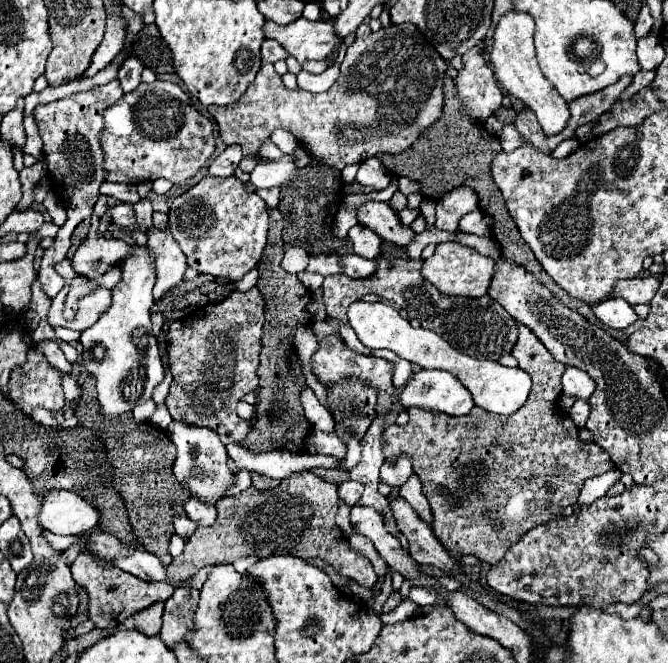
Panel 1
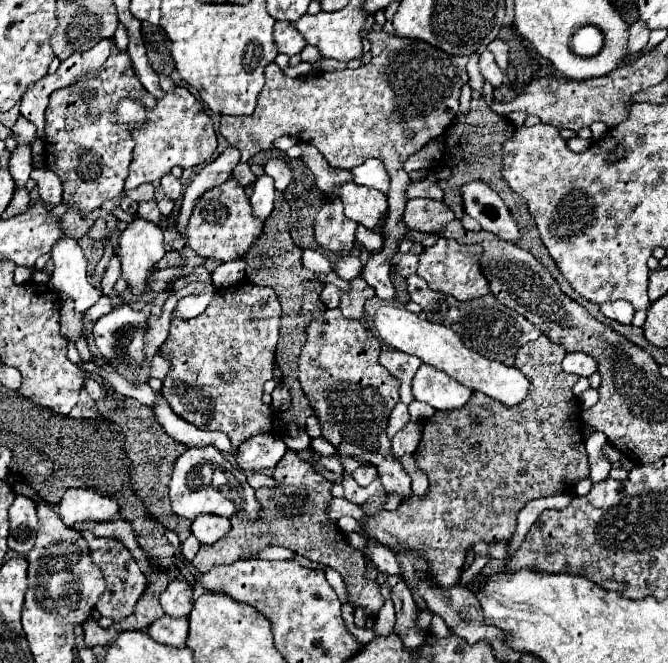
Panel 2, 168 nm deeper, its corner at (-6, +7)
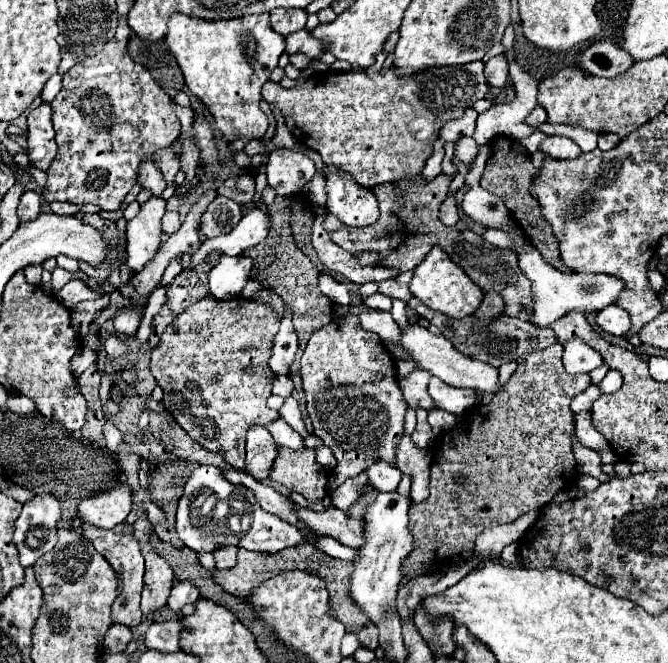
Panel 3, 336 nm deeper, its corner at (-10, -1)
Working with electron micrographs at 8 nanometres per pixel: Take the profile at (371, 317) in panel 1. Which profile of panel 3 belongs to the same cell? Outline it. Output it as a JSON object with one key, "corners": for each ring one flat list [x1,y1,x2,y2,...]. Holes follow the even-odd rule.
{"corners":[[412,324,406,330,402,330,402,346,412,354,412,360,418,362,422,370,428,370,430,374,438,376,442,382,456,386,456,388,472,388,472,390,482,390,482,392,498,392,498,370,492,366,486,366,484,362,466,358,454,346,442,338,440,334,432,334,426,328]]}

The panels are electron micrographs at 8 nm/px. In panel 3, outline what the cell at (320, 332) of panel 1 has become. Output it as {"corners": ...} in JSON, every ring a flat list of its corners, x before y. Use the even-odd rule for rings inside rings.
{"corners":[[336,316,330,324,320,328,308,340,302,360,300,360,300,374,304,382,304,394,308,400,308,416,314,424,314,434,332,448,338,464,334,474,328,482,328,492,336,490,346,478,358,476,376,460,386,460,390,464,396,462,394,446,404,432,404,414,408,410,404,396,396,382,396,366,394,358,390,356,388,348,380,340,378,334,368,332,360,326,358,316]]}

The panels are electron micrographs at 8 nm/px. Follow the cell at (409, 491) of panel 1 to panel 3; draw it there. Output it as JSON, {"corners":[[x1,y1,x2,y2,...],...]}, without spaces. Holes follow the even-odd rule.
{"corners":[[402,436,396,446,396,466,412,476,412,502,420,504,428,498,428,480,430,480,430,464,432,456,428,450,418,448,410,436]]}

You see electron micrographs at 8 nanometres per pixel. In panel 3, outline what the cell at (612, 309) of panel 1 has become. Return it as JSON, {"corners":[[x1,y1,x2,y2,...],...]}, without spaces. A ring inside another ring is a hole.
{"corners":[[606,306,602,312,596,314,596,324,614,336,624,336,630,328,630,316,620,306]]}

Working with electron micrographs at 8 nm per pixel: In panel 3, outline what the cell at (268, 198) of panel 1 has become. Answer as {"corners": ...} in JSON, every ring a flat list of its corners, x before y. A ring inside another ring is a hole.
{"corners":[[290,148,272,150,266,166,268,184,280,196,290,196,300,192,304,184,314,176,314,172,316,172,314,162,306,154]]}

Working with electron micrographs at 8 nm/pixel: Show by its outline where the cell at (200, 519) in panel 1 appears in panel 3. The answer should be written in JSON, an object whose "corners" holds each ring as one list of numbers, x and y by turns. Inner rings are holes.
{"corners":[[228,546,228,548,222,548,222,550,216,550,214,552,214,558,216,558,216,568,218,570,228,570,228,568,234,568,236,564,236,548,234,546]]}

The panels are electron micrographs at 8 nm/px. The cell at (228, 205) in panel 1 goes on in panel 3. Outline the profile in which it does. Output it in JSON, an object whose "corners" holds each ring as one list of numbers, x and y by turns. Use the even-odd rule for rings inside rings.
{"corners":[[216,196,208,204,208,208,206,208,204,216,202,216,200,230,208,238,220,236,220,234,230,232,230,228,234,228,240,218,242,218,242,210,234,200,224,198,224,196]]}

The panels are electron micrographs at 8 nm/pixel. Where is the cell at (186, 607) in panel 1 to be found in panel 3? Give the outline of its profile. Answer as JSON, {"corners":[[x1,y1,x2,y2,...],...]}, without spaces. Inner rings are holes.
{"corners":[[176,582,168,598,168,608,174,612,180,612,182,606,194,604,198,598,200,598,200,590,192,582]]}

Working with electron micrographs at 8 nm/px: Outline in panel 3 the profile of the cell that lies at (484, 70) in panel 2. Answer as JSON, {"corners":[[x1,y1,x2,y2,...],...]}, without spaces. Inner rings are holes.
{"corners":[[500,54,500,56,490,58,486,62,484,74,486,74,490,86,498,86,498,88,506,86,506,82,508,82,508,60,506,60,506,56]]}

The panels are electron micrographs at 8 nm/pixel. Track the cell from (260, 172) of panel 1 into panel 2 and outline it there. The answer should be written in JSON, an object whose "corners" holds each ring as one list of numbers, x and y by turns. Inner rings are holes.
{"corners":[[268,174,256,178,250,202,252,202,252,208,254,208,256,216,260,216,262,220,268,218,268,214,274,208,274,182]]}

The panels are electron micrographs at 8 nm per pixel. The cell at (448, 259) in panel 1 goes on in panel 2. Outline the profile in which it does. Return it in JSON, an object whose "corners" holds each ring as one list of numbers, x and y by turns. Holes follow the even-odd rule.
{"corners":[[440,236,440,240,434,246,424,248,424,252,420,254,420,264,416,274,422,276,430,288,450,294,456,300,480,298,490,292,490,284,482,274,480,260,482,260,482,248,478,244,464,246,464,244,458,244,456,240,448,240]]}

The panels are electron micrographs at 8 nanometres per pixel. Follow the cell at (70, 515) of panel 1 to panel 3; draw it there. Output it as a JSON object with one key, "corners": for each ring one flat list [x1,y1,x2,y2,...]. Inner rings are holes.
{"corners":[[114,484,110,490,98,492,78,506,78,516,82,522,94,524,98,528,110,530,122,524,132,510,132,488,128,484]]}

